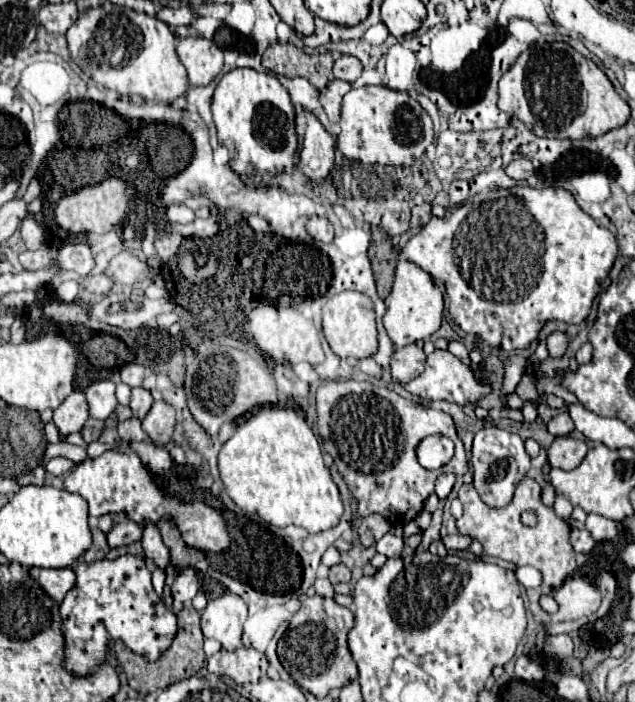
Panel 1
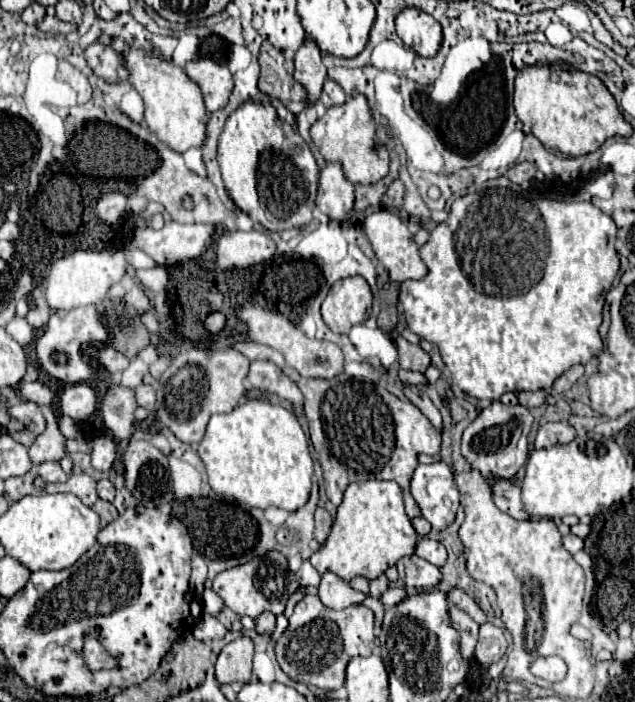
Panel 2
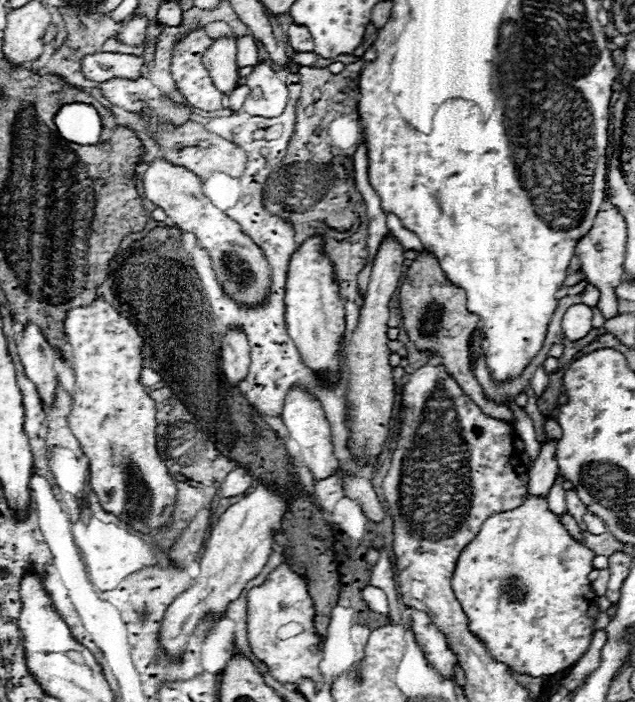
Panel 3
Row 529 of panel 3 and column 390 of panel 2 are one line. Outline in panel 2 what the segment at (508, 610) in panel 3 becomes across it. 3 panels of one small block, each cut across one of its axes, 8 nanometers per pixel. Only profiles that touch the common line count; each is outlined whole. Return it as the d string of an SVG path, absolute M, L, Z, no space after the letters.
M354 482L344 492L326 546L320 548L310 562L320 574L334 572L346 582L354 576L372 580L388 566L396 564L398 558L414 554L416 542L418 534L404 512L402 490L396 482Z

